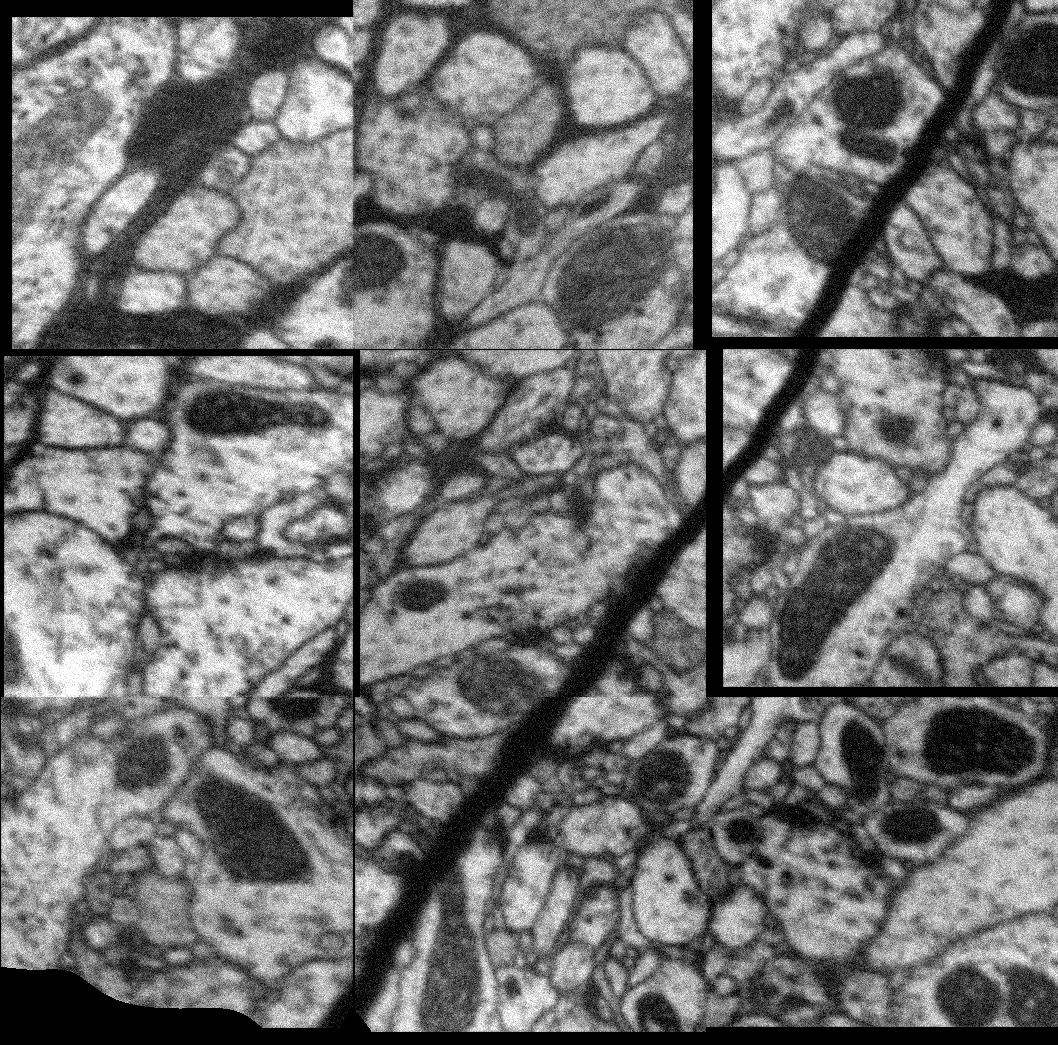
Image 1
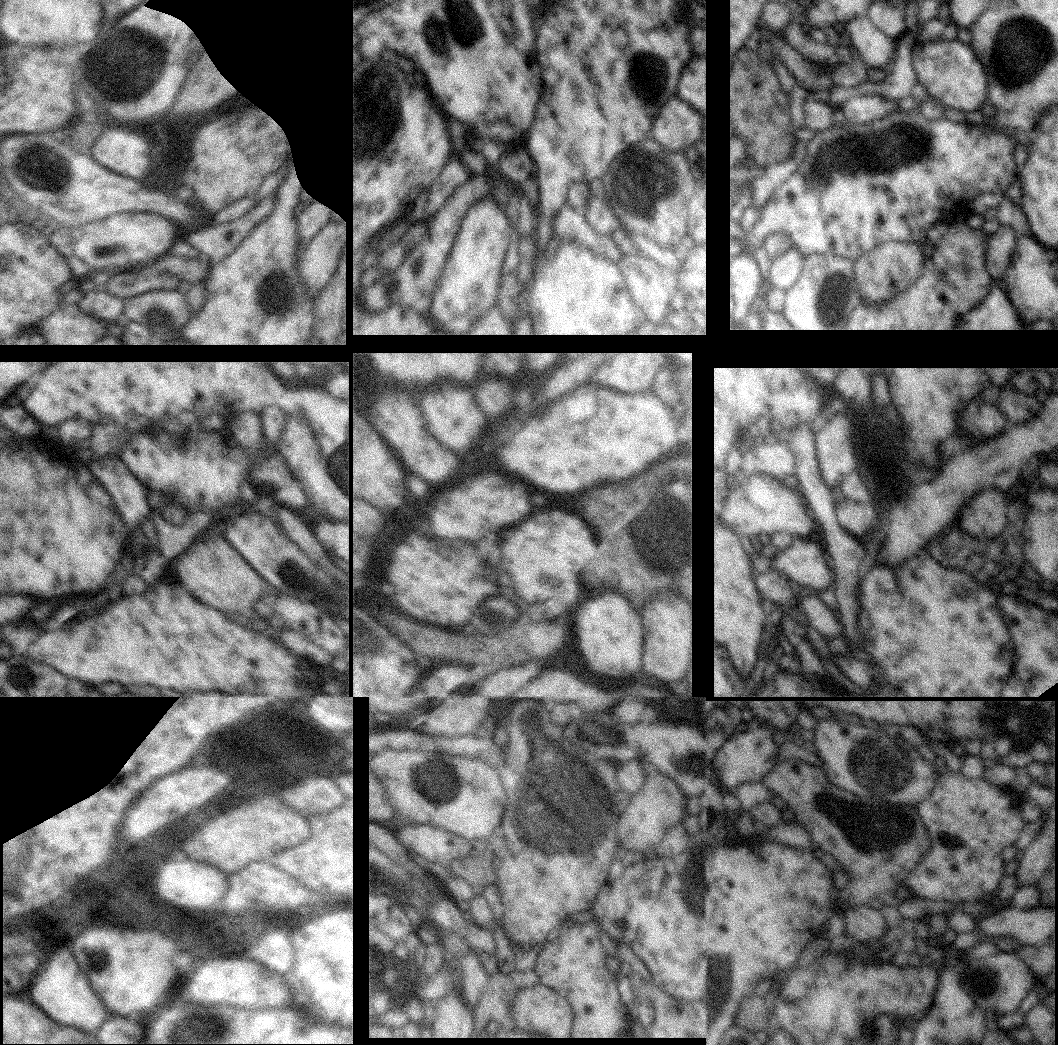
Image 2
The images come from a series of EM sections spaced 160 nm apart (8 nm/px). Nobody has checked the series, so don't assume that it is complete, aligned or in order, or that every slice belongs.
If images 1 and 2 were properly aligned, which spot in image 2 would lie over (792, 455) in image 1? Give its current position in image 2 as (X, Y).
(926, 34)

